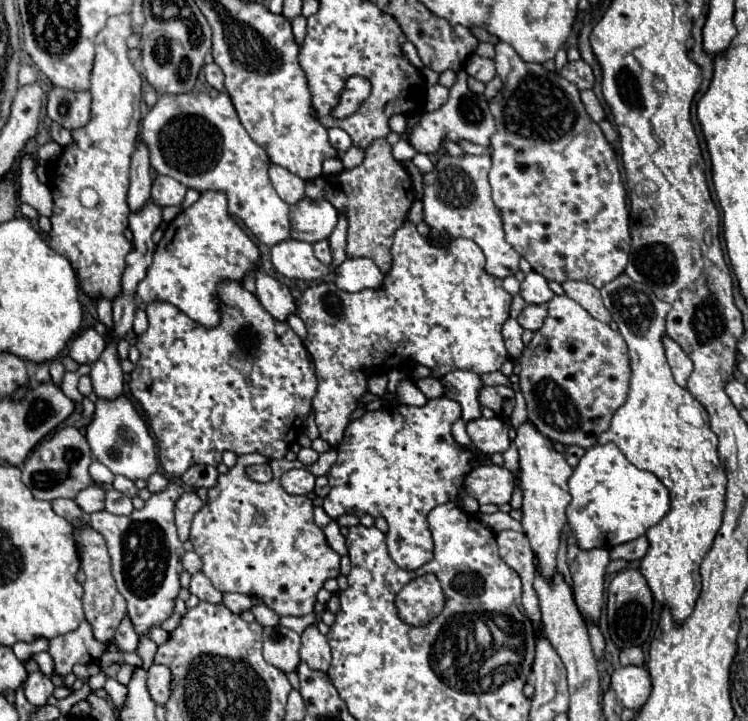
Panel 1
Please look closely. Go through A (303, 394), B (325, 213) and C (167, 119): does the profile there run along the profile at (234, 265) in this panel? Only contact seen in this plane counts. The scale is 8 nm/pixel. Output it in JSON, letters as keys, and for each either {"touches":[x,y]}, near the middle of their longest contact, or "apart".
{"A":{"touches":[194,319]},"B":"apart","C":{"touches":[224,197]}}

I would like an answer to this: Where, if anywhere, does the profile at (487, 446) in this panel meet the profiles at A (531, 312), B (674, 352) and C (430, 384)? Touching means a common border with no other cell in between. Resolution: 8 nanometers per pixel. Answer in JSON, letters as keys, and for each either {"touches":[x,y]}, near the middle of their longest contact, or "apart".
{"A":"apart","B":"apart","C":"apart"}

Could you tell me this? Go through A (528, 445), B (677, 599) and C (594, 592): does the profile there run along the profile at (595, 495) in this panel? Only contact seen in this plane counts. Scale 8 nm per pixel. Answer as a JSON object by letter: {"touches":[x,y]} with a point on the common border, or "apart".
{"A":{"touches":[570,495]},"B":{"touches":[645,470]},"C":{"touches":[586,550]}}

